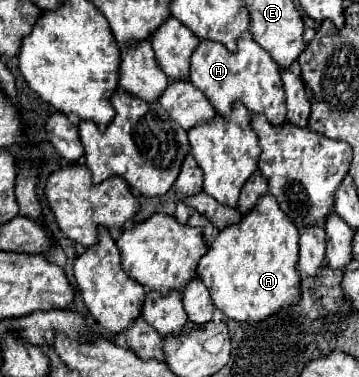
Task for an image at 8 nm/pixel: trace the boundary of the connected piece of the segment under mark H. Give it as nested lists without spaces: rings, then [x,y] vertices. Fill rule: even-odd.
[[[248,35],[238,39],[236,53],[230,53],[220,43],[200,41],[200,45],[192,55],[190,81],[208,97],[208,101],[214,105],[220,117],[230,117],[234,101],[242,99],[242,103],[248,107],[250,113],[266,115],[266,119],[272,125],[286,123],[286,97],[282,89],[282,79],[280,79],[280,67],[276,65],[276,61],[272,61],[270,53],[264,51]]]

